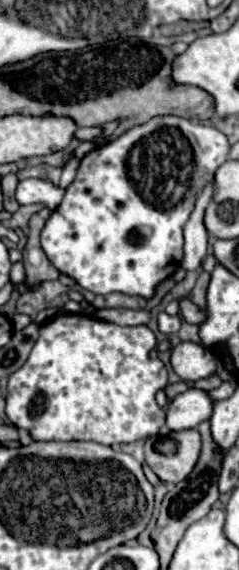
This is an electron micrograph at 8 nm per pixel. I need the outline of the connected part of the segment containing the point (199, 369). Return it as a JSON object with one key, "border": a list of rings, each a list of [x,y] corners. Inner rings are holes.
{"border":[[[179,342],[171,350],[171,366],[185,382],[207,378],[215,372],[215,354],[195,342]],[[209,362],[209,366],[207,366]]]}

